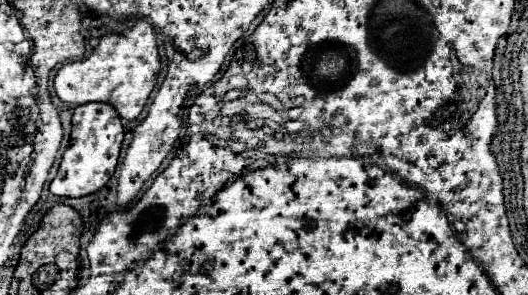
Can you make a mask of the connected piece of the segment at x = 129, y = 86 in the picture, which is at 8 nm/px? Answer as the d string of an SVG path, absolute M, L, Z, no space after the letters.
M137 21L131 29L127 29L125 33L111 33L101 37L97 49L83 61L75 61L75 63L67 63L63 65L57 75L55 75L55 93L61 101L71 103L71 105L85 105L85 103L109 103L115 107L115 111L119 113L121 119L137 119L149 99L149 93L153 91L155 83L157 83L157 75L161 69L161 61L159 61L159 49L157 49L157 41L155 41L155 31L147 21Z

